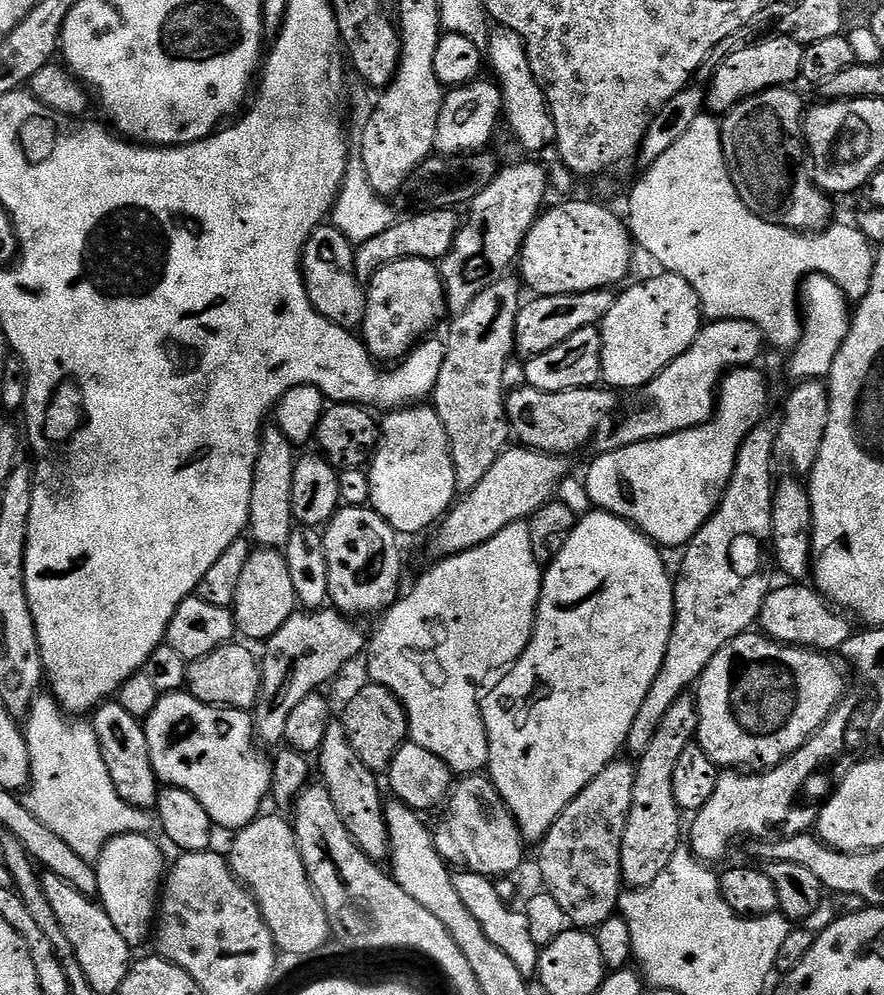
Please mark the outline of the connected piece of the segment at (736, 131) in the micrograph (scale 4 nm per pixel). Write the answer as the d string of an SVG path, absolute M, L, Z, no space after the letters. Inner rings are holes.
M792 86L767 88L747 96L723 113L720 137L728 173L747 208L771 224L783 224L785 228L811 234L829 227L834 217L829 193L822 191L807 171L799 172L792 161L805 159L803 139L799 135L784 136L784 132L799 133L802 128L806 104L794 89Z

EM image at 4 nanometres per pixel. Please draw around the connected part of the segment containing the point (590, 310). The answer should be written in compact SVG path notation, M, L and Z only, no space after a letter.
M599 288L589 292L575 292L569 296L537 296L532 300L525 299L520 306L520 313L516 319L516 347L515 351L531 358L538 354L546 354L546 350L554 350L558 342L566 342L570 334L583 328L599 325L606 318L610 306L614 306L617 293L609 288Z

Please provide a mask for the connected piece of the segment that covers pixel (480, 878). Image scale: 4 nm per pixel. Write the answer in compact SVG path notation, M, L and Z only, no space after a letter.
M456 870L452 872L452 885L454 890L458 890L458 898L466 906L466 910L470 910L474 922L482 926L482 934L486 934L486 938L490 938L490 942L498 946L498 950L502 950L502 954L506 954L510 962L514 962L514 966L518 966L518 974L525 978L535 977L540 967L541 947L531 938L526 912L519 907L511 908L513 905L504 900L502 894L498 894L497 881L491 876Z

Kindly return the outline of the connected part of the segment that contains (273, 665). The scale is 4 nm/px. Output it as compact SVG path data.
M325 606L315 610L298 610L263 645L262 652L262 686L260 687L260 697L254 709L254 727L256 735L265 745L279 745L284 740L286 734L286 722L290 719L290 713L302 702L302 698L319 693L323 684L328 684L351 660L361 659L366 648L366 632L359 628L359 623L353 622L342 612L337 612L331 606Z

